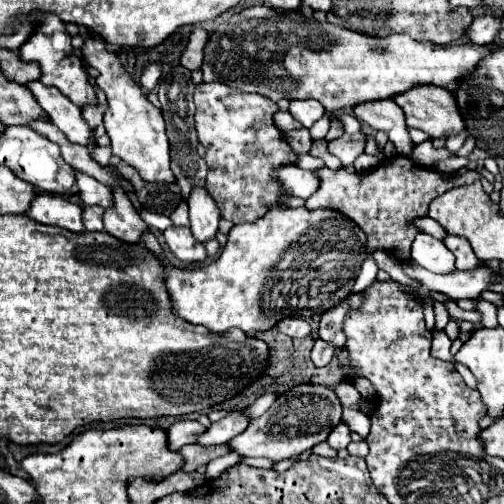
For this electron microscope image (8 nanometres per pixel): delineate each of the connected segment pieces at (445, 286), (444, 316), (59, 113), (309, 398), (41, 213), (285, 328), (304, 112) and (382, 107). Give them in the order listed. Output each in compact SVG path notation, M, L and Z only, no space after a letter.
M408 262L408 264L404 264L404 272L408 276L420 280L422 286L434 288L438 292L444 292L444 294L448 294L454 300L478 298L484 290L488 290L488 286L494 280L492 270L484 268L484 266L480 266L480 268L472 270L472 272L456 270L450 276L438 276L438 274L432 274L432 272L420 268L414 262Z
M437 303L434 306L435 313L435 328L436 330L442 330L447 325L450 315L443 303Z
M32 82L28 84L28 88L32 90L36 102L48 114L50 122L56 124L68 136L68 140L82 146L94 142L94 130L84 122L82 110L72 104L64 94L60 94L56 88L44 86L42 82Z
M298 382L284 392L260 418L254 418L246 432L236 436L230 446L240 456L264 456L272 460L286 460L294 454L310 450L318 442L324 442L334 426L340 424L342 404L332 386Z
M38 194L32 200L32 206L28 210L28 216L40 224L52 224L60 226L64 230L70 230L74 234L86 232L82 222L82 206L72 204L66 198L52 196L52 194Z
M298 318L282 320L280 324L276 324L276 328L278 328L282 334L288 334L290 338L306 338L306 336L312 334L310 324L304 322L304 320L298 320Z
M292 100L290 102L290 114L304 126L310 128L316 120L324 116L324 106L318 100Z
M376 100L376 104L358 104L354 116L372 132L384 130L400 156L410 156L414 142L408 134L404 112L394 100Z

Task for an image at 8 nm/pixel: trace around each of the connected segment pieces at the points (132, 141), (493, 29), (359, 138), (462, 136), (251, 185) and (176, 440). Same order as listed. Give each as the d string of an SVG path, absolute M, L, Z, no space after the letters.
M90 36L84 42L82 54L88 66L98 70L96 84L100 90L104 90L110 104L110 108L104 114L104 126L112 140L112 154L120 156L124 162L136 168L140 178L146 182L158 182L158 184L174 182L174 174L170 170L170 144L168 144L162 112L146 100L142 88L130 78L130 74L120 64L118 56L106 50L104 40Z
M480 16L480 18L474 18L474 22L464 30L464 34L470 42L474 42L478 46L484 46L484 44L492 44L498 30L500 30L500 20L498 18Z
M342 134L340 138L328 142L328 150L342 160L344 166L354 164L354 160L364 152L366 148L366 134Z
M466 131L461 132L459 135L450 136L446 139L445 147L453 154L461 148L464 140L466 140L468 133Z
M202 82L196 86L194 104L196 132L200 144L206 148L204 160L208 162L210 172L206 190L216 200L222 218L232 224L244 224L258 220L270 208L286 208L284 196L288 196L288 192L280 186L274 170L296 164L298 156L274 126L272 116L278 112L278 104L260 94L238 92L222 82Z
M182 420L176 422L168 428L168 438L170 438L170 448L172 450L180 450L182 446L194 444L198 440L198 436L206 432L206 426L202 426L196 420Z

